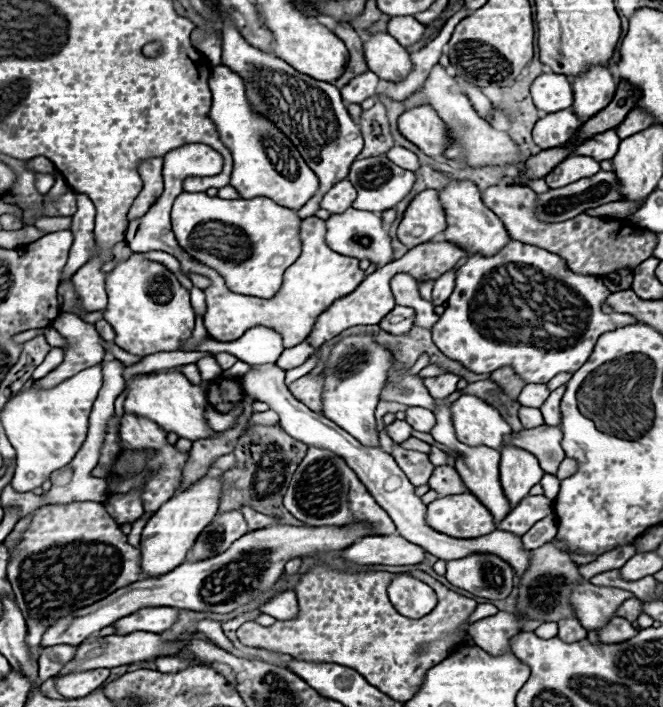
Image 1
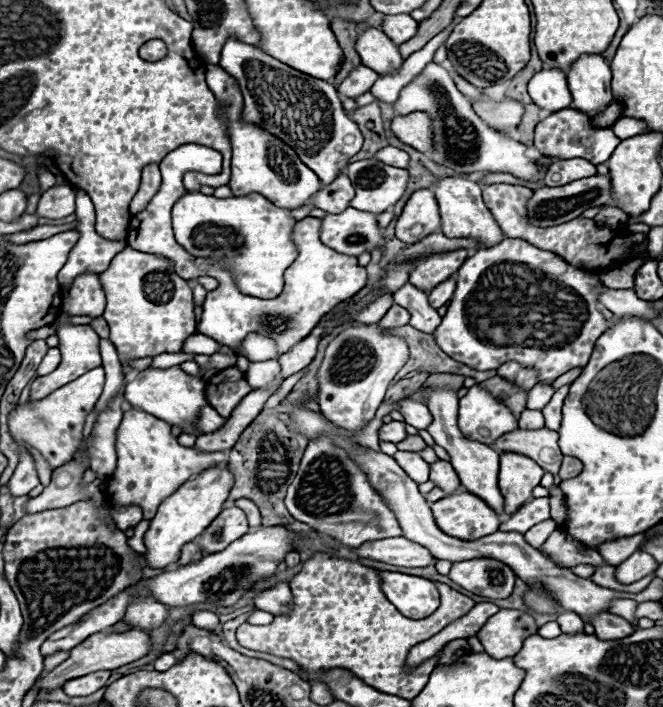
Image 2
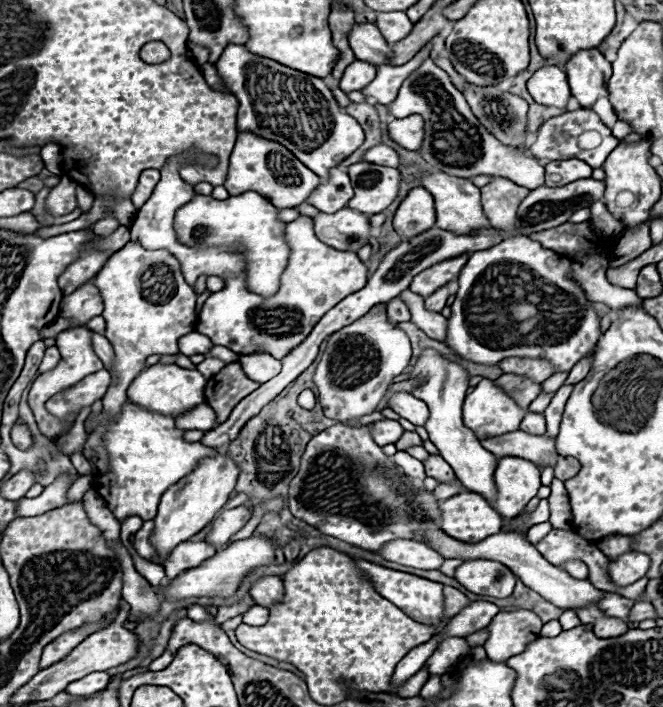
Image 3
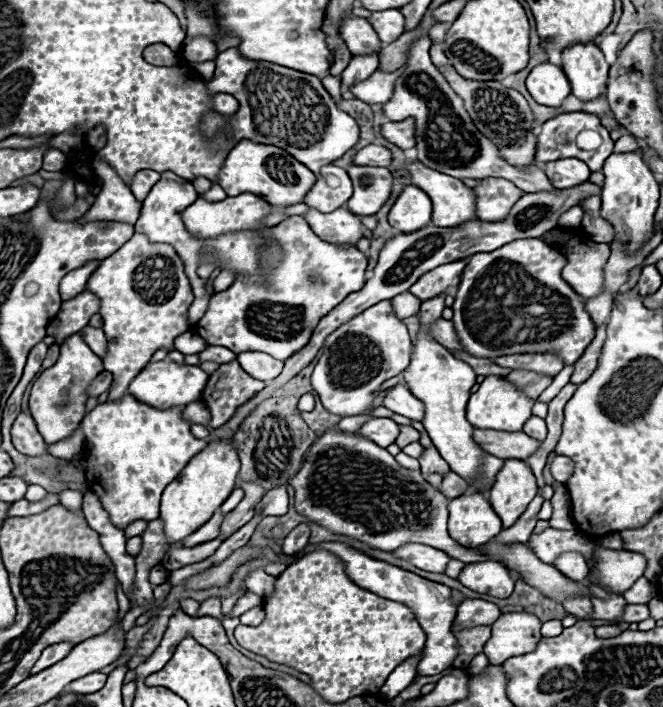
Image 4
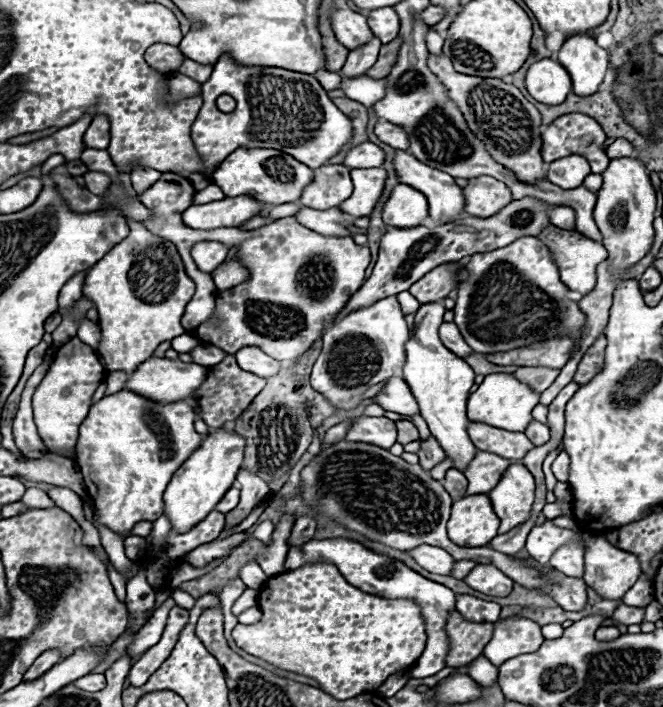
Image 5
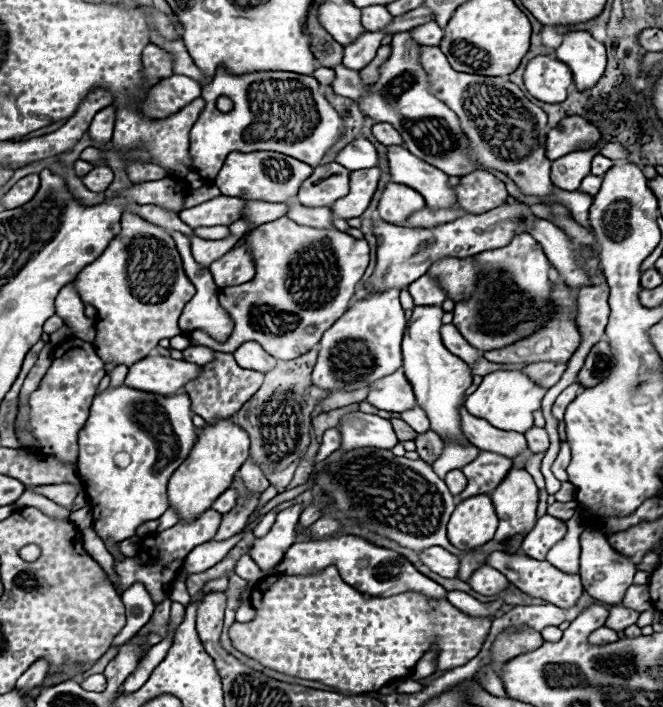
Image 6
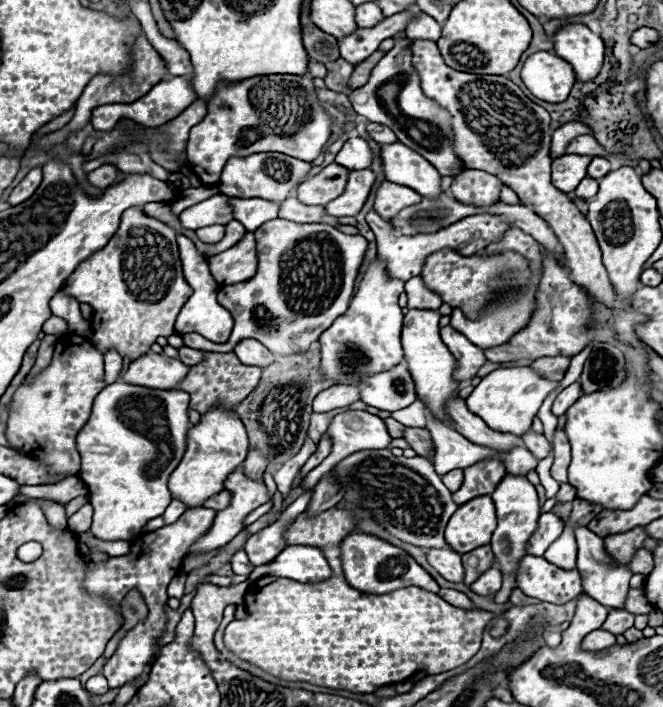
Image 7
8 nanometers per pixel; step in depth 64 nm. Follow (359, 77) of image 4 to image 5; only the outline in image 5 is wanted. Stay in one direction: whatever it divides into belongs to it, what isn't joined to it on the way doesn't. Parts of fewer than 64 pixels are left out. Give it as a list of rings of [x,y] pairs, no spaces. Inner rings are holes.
[[[374,36],[372,40],[362,44],[360,48],[350,50],[348,58],[346,58],[346,64],[342,66],[342,72],[346,76],[362,76],[376,62],[380,46],[382,46],[382,42]]]

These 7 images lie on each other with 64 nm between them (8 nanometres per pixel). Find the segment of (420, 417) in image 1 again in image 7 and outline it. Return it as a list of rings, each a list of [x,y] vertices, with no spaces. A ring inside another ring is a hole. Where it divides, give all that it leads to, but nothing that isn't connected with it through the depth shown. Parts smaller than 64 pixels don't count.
[[[396,364],[396,368],[390,368],[388,372],[378,372],[378,376],[368,376],[368,380],[360,380],[358,388],[360,388],[360,400],[378,410],[394,412],[394,410],[410,406],[416,400],[414,380],[412,380],[408,368],[402,364]]]

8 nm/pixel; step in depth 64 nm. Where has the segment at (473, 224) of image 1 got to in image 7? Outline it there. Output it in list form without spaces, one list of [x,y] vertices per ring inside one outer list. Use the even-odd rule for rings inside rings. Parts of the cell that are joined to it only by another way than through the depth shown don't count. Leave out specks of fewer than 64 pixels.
[[[400,142],[380,144],[380,158],[386,180],[414,188],[418,194],[430,198],[436,198],[442,192],[438,170],[408,146]]]

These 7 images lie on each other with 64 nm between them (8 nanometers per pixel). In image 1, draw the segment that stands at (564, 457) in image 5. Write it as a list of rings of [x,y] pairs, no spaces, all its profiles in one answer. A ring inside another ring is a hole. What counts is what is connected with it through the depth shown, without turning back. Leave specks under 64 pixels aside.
[[[564,458],[562,460],[562,464],[560,464],[560,468],[558,468],[558,478],[560,480],[564,480],[564,478],[568,478],[568,476],[572,476],[576,472],[576,460],[572,460],[572,458]]]

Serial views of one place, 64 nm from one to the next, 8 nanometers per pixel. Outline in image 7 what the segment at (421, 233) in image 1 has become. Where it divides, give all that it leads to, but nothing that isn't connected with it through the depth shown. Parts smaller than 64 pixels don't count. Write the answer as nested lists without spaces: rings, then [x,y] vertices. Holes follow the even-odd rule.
[[[380,182],[376,188],[376,200],[374,200],[374,210],[384,218],[390,220],[396,212],[400,212],[400,208],[410,206],[420,202],[420,194],[414,192],[408,186],[400,186],[394,182]]]

